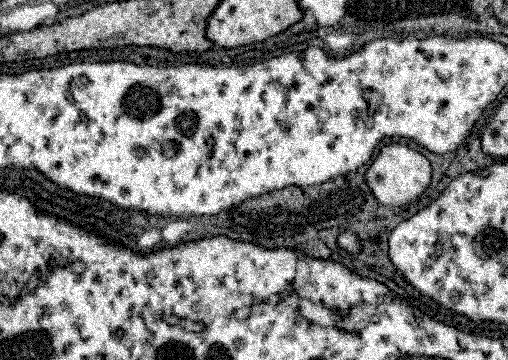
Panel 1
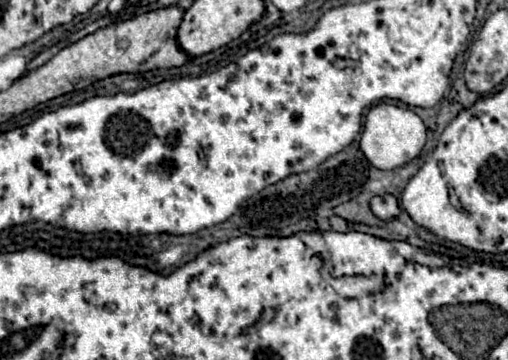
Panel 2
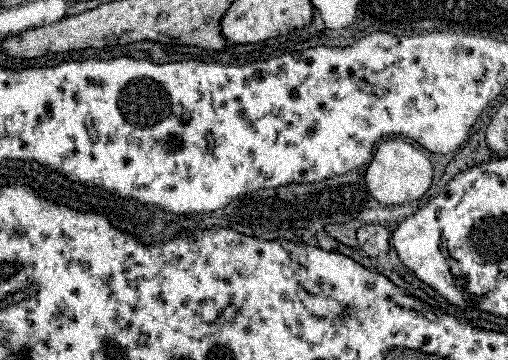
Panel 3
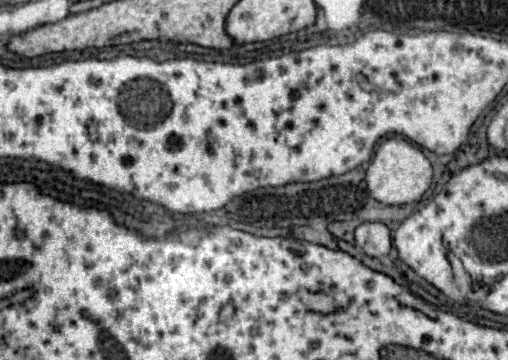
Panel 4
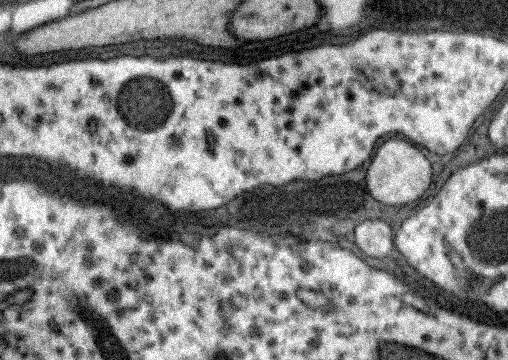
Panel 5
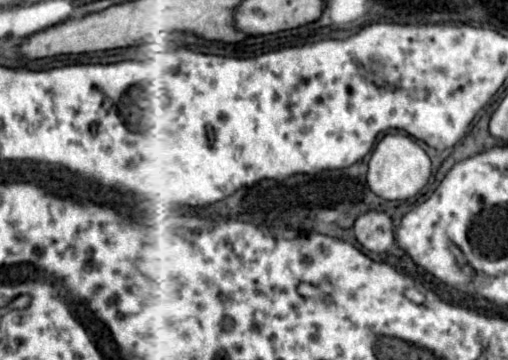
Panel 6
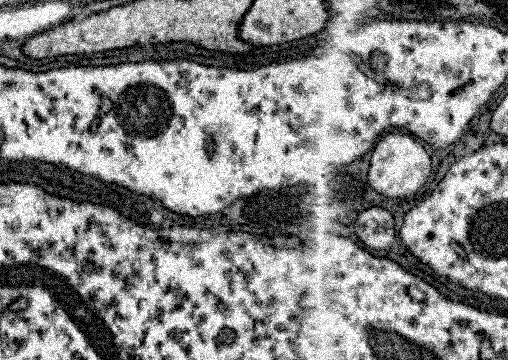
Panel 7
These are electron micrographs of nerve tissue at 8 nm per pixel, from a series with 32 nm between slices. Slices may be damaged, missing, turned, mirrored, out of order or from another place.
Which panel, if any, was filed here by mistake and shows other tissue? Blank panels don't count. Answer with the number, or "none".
none

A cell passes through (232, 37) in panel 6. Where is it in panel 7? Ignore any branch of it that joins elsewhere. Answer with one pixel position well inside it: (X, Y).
(211, 21)

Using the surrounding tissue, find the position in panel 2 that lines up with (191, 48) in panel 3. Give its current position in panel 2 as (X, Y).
(159, 69)

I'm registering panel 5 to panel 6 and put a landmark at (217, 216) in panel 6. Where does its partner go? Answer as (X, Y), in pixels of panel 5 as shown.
(217, 221)

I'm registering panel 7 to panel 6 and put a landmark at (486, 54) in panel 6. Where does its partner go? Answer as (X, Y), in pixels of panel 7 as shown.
(487, 52)

